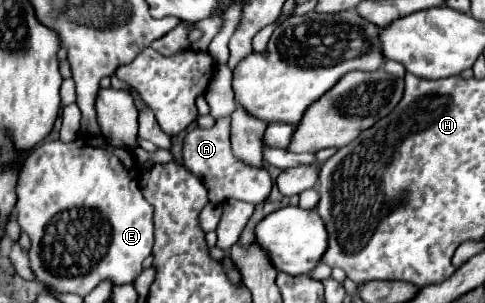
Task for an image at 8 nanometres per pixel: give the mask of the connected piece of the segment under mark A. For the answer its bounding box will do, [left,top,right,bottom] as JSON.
[184,117,272,205]

